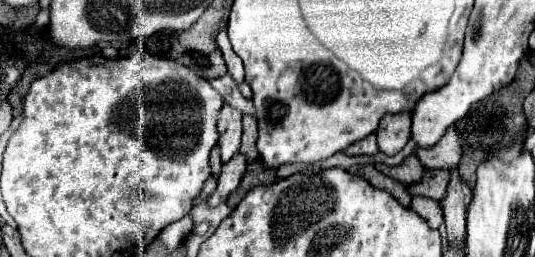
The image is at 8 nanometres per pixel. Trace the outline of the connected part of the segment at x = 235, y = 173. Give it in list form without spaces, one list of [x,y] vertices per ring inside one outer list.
[[[235,153],[227,163],[223,163],[223,171],[219,175],[219,185],[215,189],[215,193],[209,197],[209,203],[215,207],[221,201],[225,201],[229,197],[229,193],[233,193],[241,181],[241,177],[245,175],[245,155],[243,153]]]

